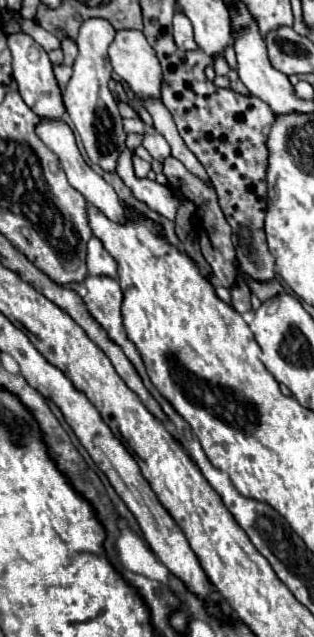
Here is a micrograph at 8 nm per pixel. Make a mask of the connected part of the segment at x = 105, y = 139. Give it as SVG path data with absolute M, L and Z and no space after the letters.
M90 17L90 21L82 23L82 29L76 37L78 57L74 61L74 75L64 91L66 111L70 113L70 119L74 121L82 137L88 157L108 173L116 171L116 159L126 147L126 131L122 129L122 117L108 89L108 81L112 75L108 45L112 43L114 35L114 27L102 17Z

